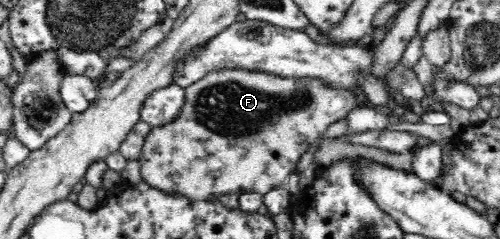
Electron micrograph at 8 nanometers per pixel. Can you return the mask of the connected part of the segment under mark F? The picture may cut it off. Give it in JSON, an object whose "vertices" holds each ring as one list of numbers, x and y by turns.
{"vertices":[[219,70,214,73,209,73,197,82,190,84,184,89,185,102,181,106,181,110,175,114,169,123,162,126,155,126,150,129,143,146,139,150,138,161,141,164,140,173,142,181,148,187,159,190,166,195,181,195,187,199,194,201,208,201,209,198,222,197,225,195,234,194,240,196,248,192,258,192,265,194,273,187,286,183,287,178,297,166,299,159,319,138,325,136,327,128,341,119,346,119,351,108,357,106,355,97,349,97,347,93,339,93,331,89,327,89,323,83,319,81,307,79,287,79,277,77,273,74,264,72,255,72,247,70]]}

